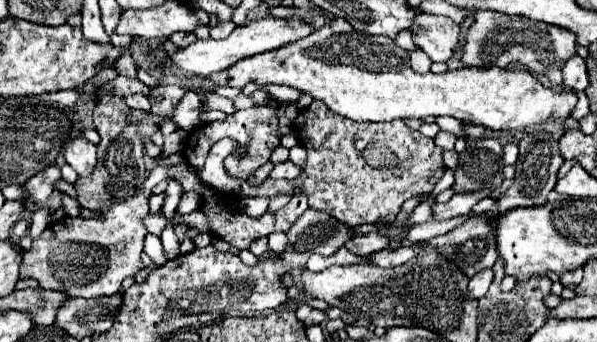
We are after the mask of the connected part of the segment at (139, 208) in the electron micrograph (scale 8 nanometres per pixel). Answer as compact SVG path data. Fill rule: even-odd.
M182 162L178 166L156 166L142 186L136 188L136 194L126 198L122 204L114 204L108 210L102 210L98 218L60 218L32 240L32 248L24 252L20 278L36 278L42 288L66 292L68 296L96 298L96 296L112 296L122 288L126 278L132 278L142 268L142 240L146 236L146 226L142 218L150 214L148 196L152 188L168 178L174 178L182 184L182 188L202 192L202 184L194 172L190 172L188 164Z

